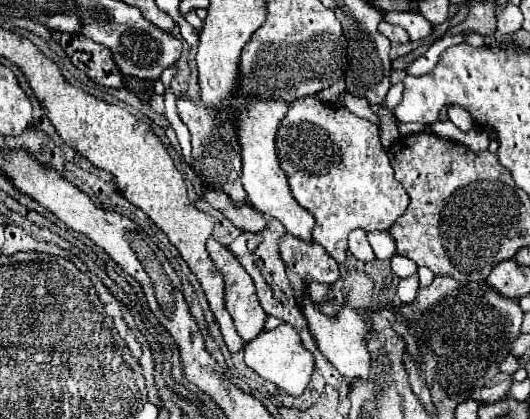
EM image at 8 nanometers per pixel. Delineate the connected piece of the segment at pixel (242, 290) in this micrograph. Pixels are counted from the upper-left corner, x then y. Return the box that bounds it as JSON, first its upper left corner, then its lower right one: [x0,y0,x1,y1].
[206,238,266,342]

